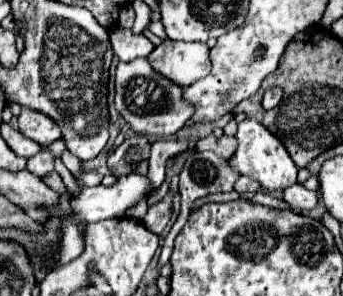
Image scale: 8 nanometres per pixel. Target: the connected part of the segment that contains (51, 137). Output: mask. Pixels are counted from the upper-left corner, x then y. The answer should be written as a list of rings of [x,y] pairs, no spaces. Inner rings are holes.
[[[22,108],[18,124],[20,124],[20,132],[26,138],[38,142],[40,146],[48,146],[62,138],[62,132],[60,132],[58,124],[54,124],[54,120],[50,120],[48,116],[42,116],[40,112],[34,112],[30,108]]]

